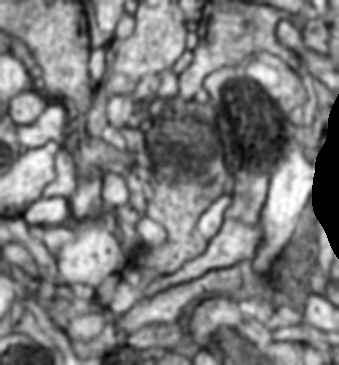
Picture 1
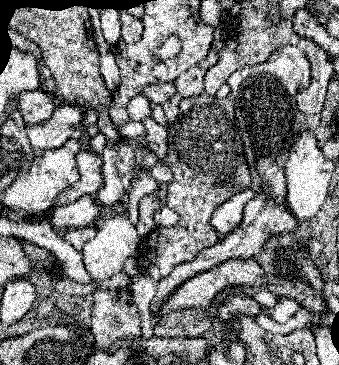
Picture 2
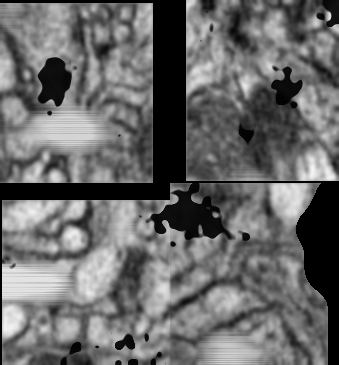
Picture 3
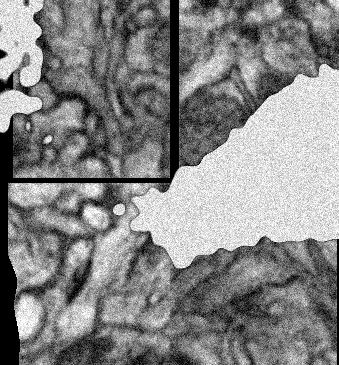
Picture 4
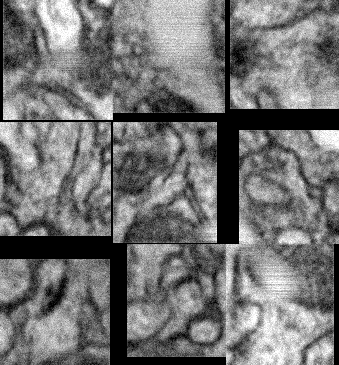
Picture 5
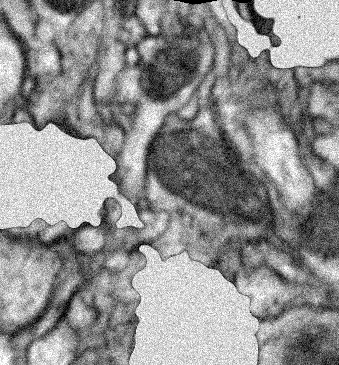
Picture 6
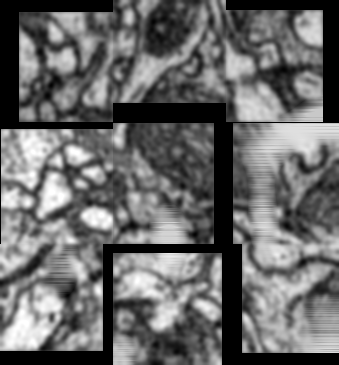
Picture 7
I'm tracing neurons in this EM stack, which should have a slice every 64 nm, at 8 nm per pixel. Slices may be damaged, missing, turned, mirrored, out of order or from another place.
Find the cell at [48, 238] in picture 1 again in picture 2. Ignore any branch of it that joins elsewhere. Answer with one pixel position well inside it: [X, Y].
[79, 237]

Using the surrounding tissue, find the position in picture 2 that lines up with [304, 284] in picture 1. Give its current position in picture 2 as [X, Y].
[325, 273]

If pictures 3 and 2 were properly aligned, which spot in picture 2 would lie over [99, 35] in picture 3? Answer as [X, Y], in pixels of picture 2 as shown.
[107, 31]

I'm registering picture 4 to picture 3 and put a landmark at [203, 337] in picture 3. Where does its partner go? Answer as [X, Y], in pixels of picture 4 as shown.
[217, 309]

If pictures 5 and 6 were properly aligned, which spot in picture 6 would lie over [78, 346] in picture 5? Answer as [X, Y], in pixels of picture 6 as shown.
[76, 355]

